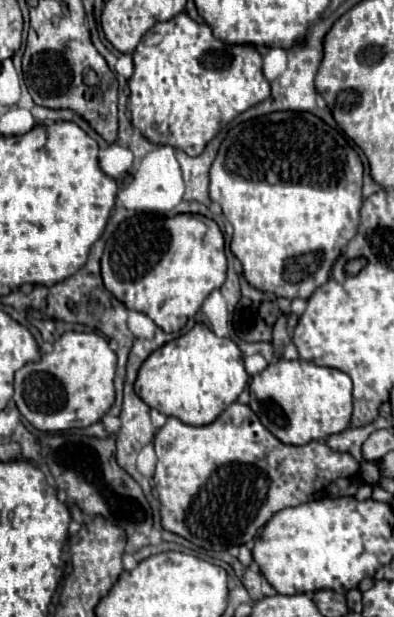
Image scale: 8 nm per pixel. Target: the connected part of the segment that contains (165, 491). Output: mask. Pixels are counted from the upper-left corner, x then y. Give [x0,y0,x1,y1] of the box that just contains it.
[153,401,361,551]

